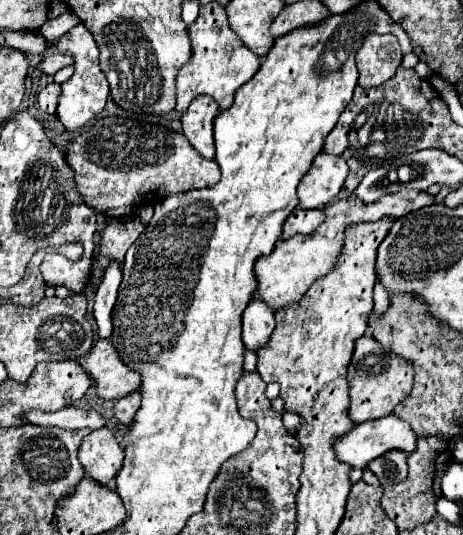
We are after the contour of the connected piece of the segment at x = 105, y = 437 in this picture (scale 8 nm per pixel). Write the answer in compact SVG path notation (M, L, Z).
M100 427L88 433L78 449L78 459L86 475L102 485L116 477L122 467L122 457L122 447L108 427Z

